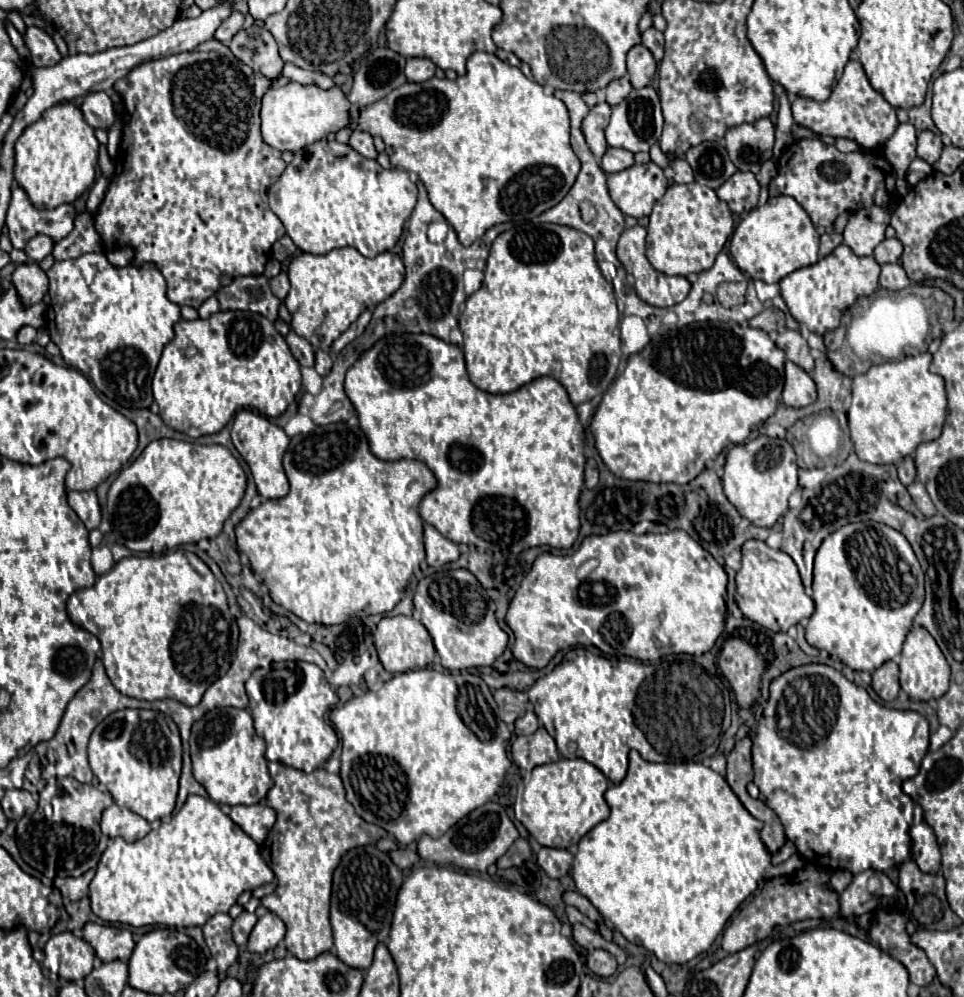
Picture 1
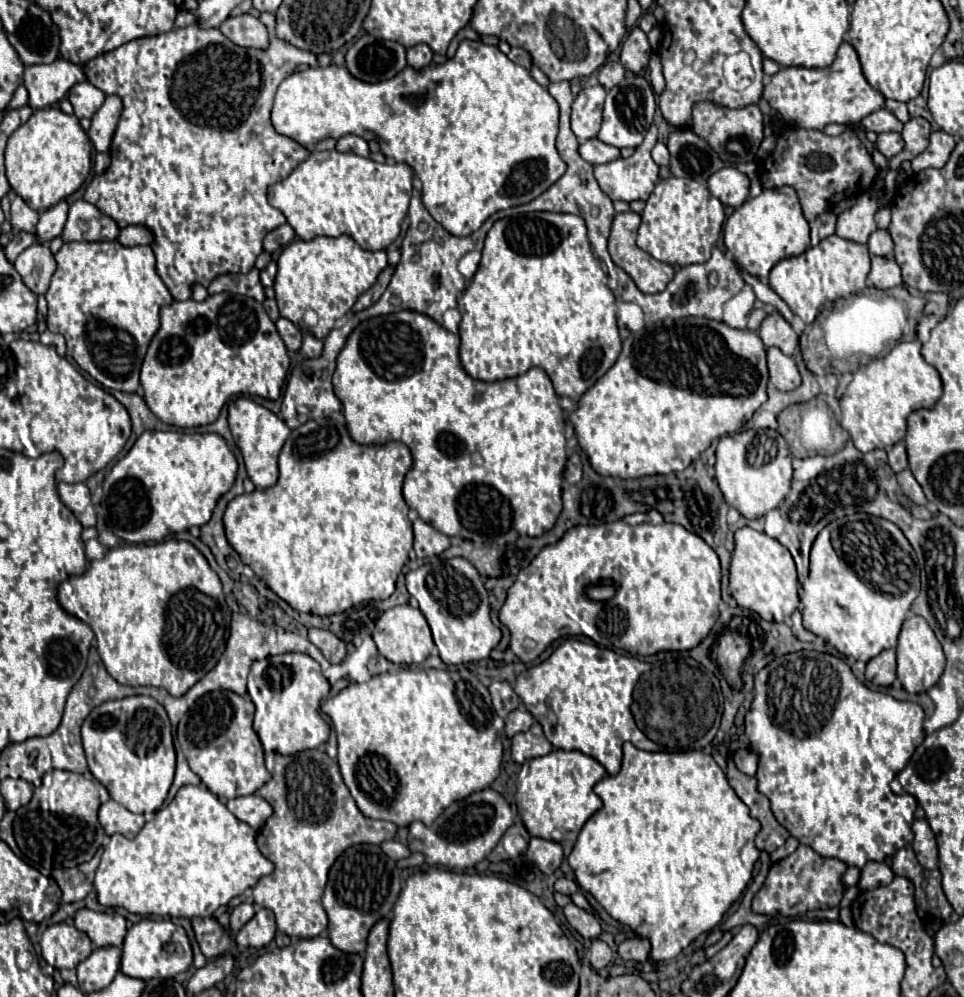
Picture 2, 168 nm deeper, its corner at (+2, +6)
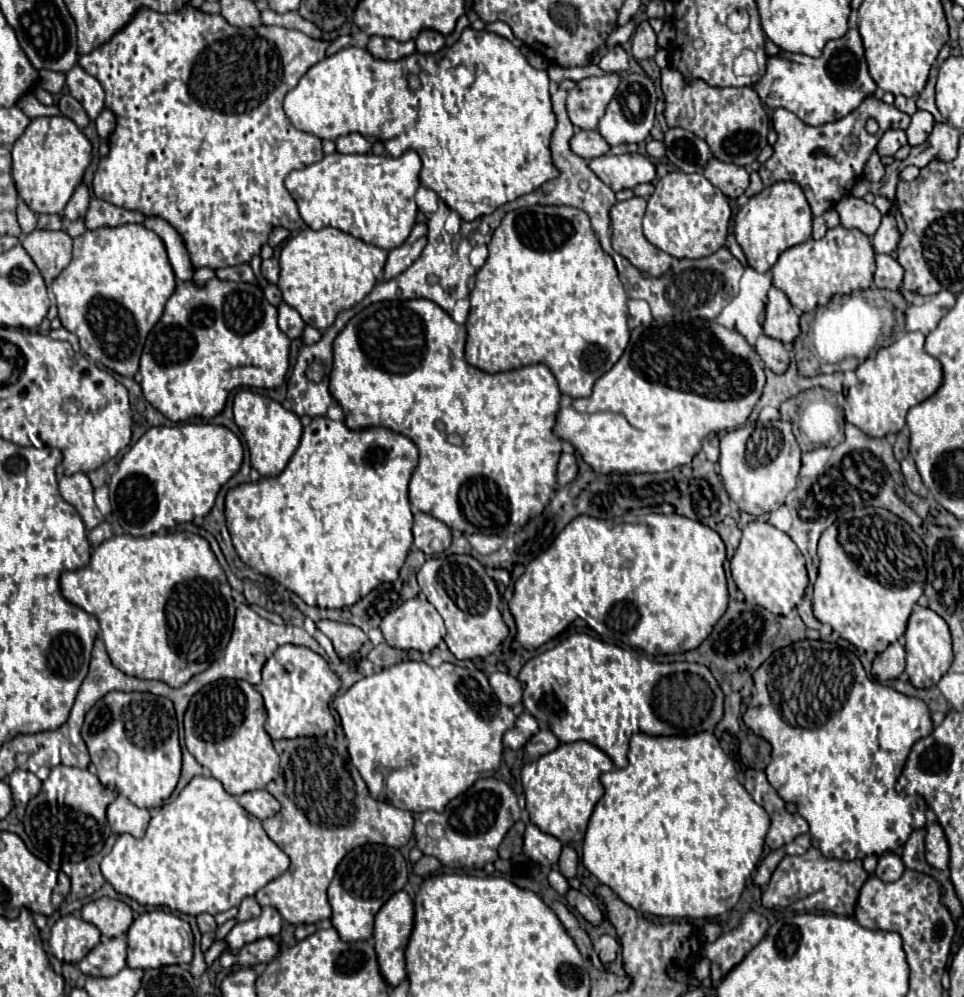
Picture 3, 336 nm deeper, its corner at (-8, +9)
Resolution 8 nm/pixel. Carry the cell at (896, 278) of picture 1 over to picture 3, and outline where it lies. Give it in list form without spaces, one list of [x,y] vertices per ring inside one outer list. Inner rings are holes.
[[[877,254],[877,270],[875,270],[875,286],[887,290],[899,290],[903,284],[903,268],[889,254]]]

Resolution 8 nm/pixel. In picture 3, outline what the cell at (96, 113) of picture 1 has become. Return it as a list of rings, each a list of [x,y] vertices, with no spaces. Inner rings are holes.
[[[75,64],[67,72],[67,88],[69,88],[71,96],[75,96],[83,104],[89,118],[95,120],[105,106],[103,86],[91,74],[87,74],[79,64]]]

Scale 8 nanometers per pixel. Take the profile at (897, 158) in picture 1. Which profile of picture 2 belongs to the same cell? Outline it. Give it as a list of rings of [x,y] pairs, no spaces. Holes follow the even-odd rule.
[[[879,133],[875,147],[887,157],[895,157],[901,151],[901,135],[899,133]]]

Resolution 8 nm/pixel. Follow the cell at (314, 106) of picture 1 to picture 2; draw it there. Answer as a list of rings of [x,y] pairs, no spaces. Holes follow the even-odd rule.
[[[465,39],[453,59],[441,65],[429,63],[423,69],[407,65],[393,79],[379,83],[365,83],[333,63],[329,67],[307,67],[279,85],[271,121],[277,133],[301,145],[315,145],[327,137],[341,139],[343,135],[375,139],[387,159],[413,167],[423,183],[423,205],[437,223],[457,237],[477,231],[487,217],[501,209],[533,201],[565,173],[565,163],[555,149],[557,101],[525,67],[509,61],[499,47],[481,41]]]

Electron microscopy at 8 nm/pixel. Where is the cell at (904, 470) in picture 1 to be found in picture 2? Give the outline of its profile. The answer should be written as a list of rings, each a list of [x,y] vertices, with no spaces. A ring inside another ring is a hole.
[[[903,441],[895,443],[895,445],[889,449],[887,455],[889,455],[889,465],[891,465],[891,469],[893,469],[895,473],[907,467],[907,451],[905,451],[905,443],[903,443]]]

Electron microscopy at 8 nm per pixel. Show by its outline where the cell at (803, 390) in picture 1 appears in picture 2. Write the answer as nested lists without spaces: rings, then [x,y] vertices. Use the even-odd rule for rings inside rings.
[[[767,347],[767,367],[769,367],[769,381],[781,389],[791,391],[801,385],[801,375],[797,371],[797,365],[791,357],[783,355],[777,347]]]

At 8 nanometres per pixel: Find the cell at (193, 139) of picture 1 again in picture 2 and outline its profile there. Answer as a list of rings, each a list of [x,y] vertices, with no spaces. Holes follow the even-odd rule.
[[[187,25],[183,29],[175,27],[167,33],[159,33],[153,37],[141,37],[141,39],[133,39],[109,53],[103,53],[95,59],[89,59],[83,63],[83,73],[87,77],[87,81],[91,85],[95,85],[97,89],[101,89],[105,95],[117,95],[123,101],[123,111],[121,111],[121,119],[119,125],[115,129],[113,135],[113,143],[111,143],[111,163],[109,167],[101,173],[95,175],[91,179],[91,183],[85,189],[85,201],[93,203],[101,213],[109,215],[113,221],[117,221],[117,225],[147,225],[153,235],[155,235],[155,243],[153,243],[153,251],[157,257],[157,273],[161,275],[163,283],[167,285],[167,289],[171,291],[173,299],[183,301],[191,297],[191,285],[199,283],[203,287],[209,285],[209,281],[213,281],[213,277],[225,275],[225,273],[249,273],[255,265],[257,255],[263,251],[263,237],[273,231],[275,227],[283,225],[287,219],[285,215],[271,207],[267,201],[267,187],[283,181],[285,177],[291,175],[291,171],[309,157],[309,149],[299,145],[297,141],[279,135],[275,131],[275,127],[271,125],[271,107],[273,107],[273,97],[275,91],[279,87],[279,83],[289,77],[297,65],[317,65],[317,57],[311,51],[303,51],[297,49],[293,45],[289,45],[287,41],[271,35],[269,37],[269,47],[265,49],[251,49],[251,47],[239,47],[233,41],[229,41],[219,29],[201,29],[201,25]]]

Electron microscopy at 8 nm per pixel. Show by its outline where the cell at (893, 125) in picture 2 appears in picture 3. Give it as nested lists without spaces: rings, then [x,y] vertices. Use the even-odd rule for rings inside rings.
[[[869,96],[849,116],[815,128],[801,122],[793,112],[785,108],[777,108],[773,114],[773,128],[779,138],[777,144],[773,146],[775,150],[773,156],[765,164],[761,164],[759,176],[765,186],[773,186],[775,182],[781,180],[797,182],[809,200],[813,216],[821,216],[825,210],[835,206],[839,198],[851,194],[851,188],[861,180],[863,168],[885,130],[901,127],[905,131],[910,121],[909,115],[897,110],[893,104],[885,104],[877,100],[875,96]],[[867,118],[877,120],[879,130],[876,134],[869,134],[865,130]]]

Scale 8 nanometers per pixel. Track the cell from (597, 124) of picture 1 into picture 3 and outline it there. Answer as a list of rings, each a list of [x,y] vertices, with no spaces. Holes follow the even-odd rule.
[[[617,74],[591,76],[581,82],[573,90],[569,90],[567,112],[571,122],[579,130],[597,130],[599,118],[603,118],[615,90],[619,86]]]

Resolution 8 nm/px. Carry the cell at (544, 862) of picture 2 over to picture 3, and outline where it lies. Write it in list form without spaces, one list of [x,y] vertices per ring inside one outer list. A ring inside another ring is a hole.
[[[527,824],[523,852],[543,866],[555,866],[563,852],[563,842],[551,834],[541,832],[535,824]]]

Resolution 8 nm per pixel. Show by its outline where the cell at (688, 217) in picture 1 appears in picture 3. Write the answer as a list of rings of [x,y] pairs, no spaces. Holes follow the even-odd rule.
[[[671,172],[655,184],[643,218],[643,234],[653,246],[673,258],[705,258],[725,244],[729,220],[731,208],[727,196],[703,174]]]

